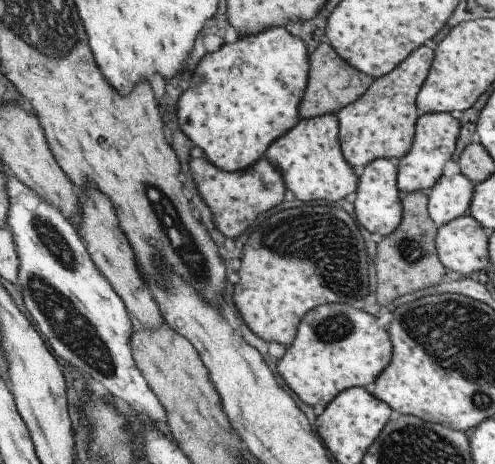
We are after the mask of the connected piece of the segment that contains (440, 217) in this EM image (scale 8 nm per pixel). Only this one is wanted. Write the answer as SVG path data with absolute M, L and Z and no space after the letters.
M463 173L442 176L428 194L428 212L437 227L467 214L474 184Z

